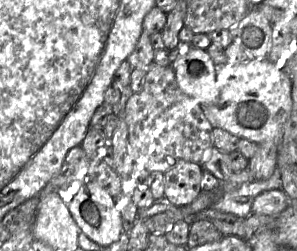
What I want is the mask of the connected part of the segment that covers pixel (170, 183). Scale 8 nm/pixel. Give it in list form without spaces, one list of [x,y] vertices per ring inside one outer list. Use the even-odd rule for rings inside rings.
[[[177,160],[164,172],[164,197],[177,198],[199,186],[202,167],[187,160]]]

